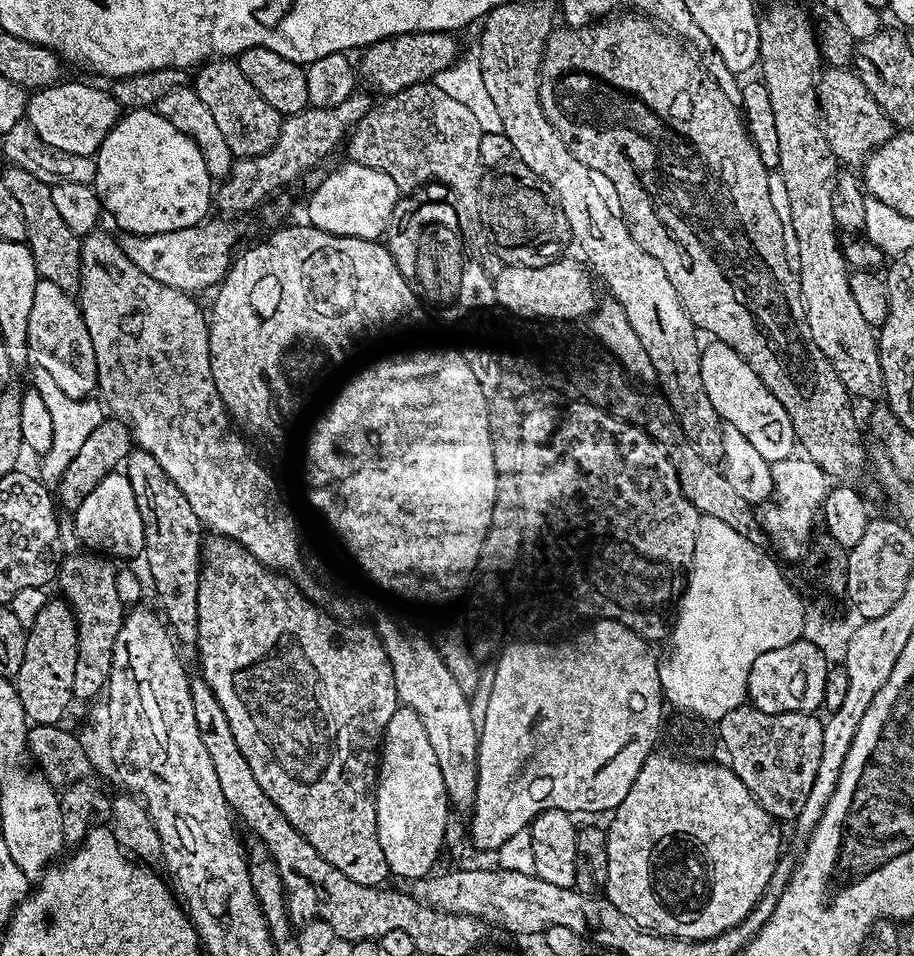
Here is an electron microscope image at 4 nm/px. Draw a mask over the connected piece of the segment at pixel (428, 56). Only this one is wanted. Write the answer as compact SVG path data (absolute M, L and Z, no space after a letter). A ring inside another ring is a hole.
M411 32L369 44L359 53L359 79L363 83L365 80L369 89L377 88L380 94L401 92L415 84L431 81L438 74L438 70L453 67L461 55L460 44L456 38L450 32Z

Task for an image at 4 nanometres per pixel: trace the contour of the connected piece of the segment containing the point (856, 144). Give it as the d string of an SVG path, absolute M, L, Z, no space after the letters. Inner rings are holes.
M831 66L825 67L818 77L818 99L820 101L820 114L822 117L824 137L828 139L828 145L830 146L830 150L834 153L834 155L836 155L836 159L841 165L852 166L848 164L856 163L856 165L859 165L861 162L867 160L868 157L872 155L872 152L875 148L881 148L884 143L892 135L894 135L894 125L892 121L889 120L888 115L886 115L885 112L882 111L882 109L878 106L878 102L874 102L874 98L870 94L870 90L866 90L866 86L862 82L862 78L856 75L855 71L849 70L848 68L833 68Z

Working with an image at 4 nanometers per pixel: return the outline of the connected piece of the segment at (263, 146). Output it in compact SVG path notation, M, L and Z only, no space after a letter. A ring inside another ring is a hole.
M213 58L201 65L194 76L194 87L198 98L210 109L218 130L226 137L233 157L261 156L278 142L282 117L254 86L250 86L246 74L242 74L239 63L232 58Z

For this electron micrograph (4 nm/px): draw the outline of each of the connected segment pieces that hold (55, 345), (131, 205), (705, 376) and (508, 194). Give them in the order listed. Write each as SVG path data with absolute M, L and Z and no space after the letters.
M37 279L34 286L34 306L30 309L30 330L28 331L28 355L35 367L46 370L70 398L82 400L97 391L96 359L94 342L86 330L80 305L69 293L54 282Z
M153 109L125 111L94 159L96 195L121 233L149 236L192 228L209 215L208 207L213 207L214 178L206 170L202 150Z
M714 340L701 349L702 384L715 412L729 427L741 431L768 463L789 459L796 450L793 422L753 368L725 343Z
M510 159L498 166L487 169L480 179L480 214L479 223L484 223L492 244L498 255L504 259L505 265L521 264L522 266L546 266L565 255L568 244L573 243L570 222L566 222L566 214L562 214L562 206L552 192L552 187L541 178L530 166L518 159Z

